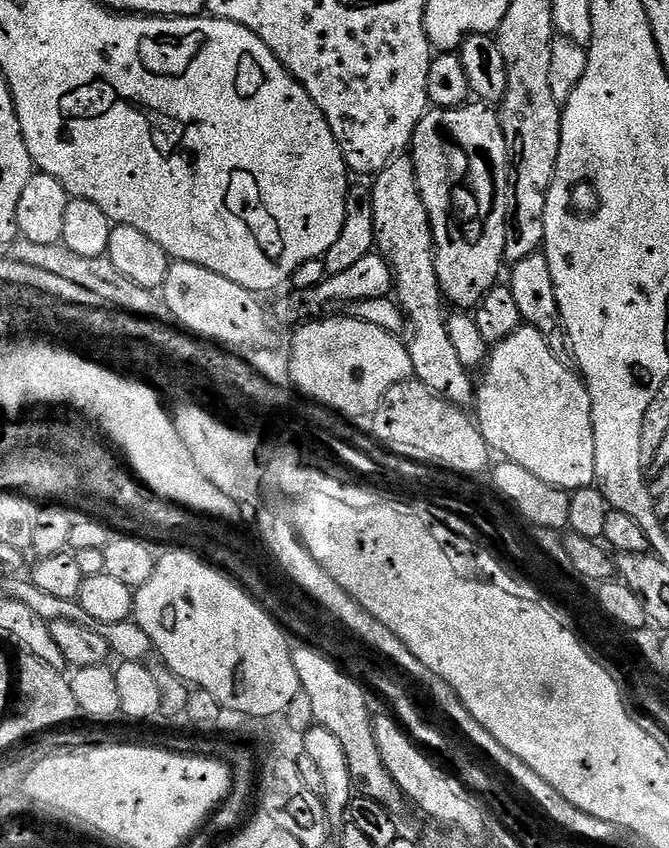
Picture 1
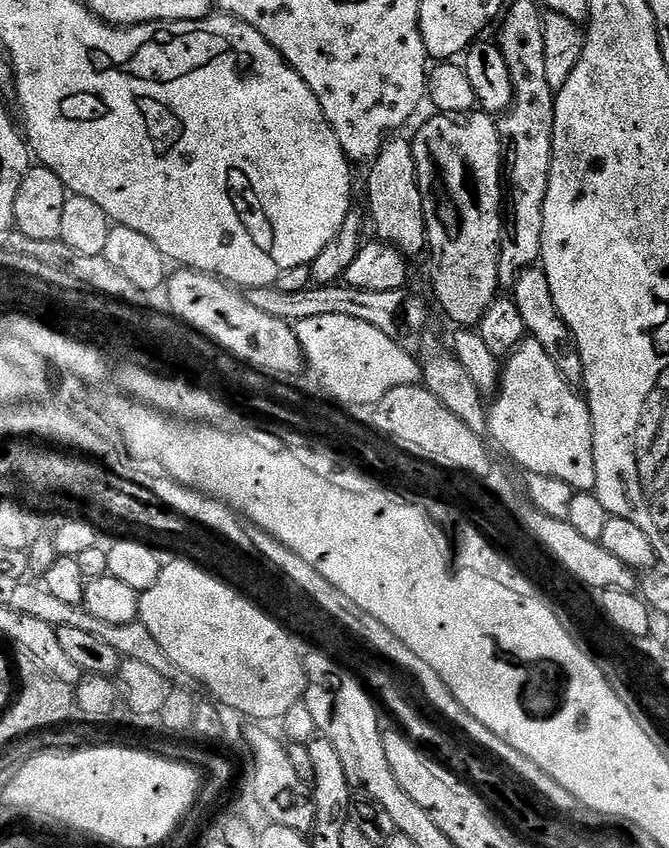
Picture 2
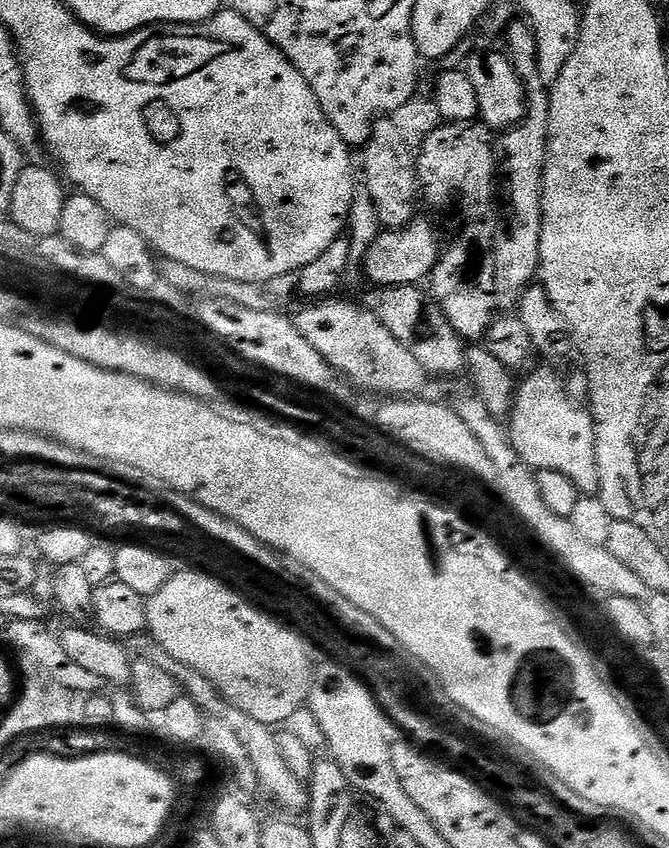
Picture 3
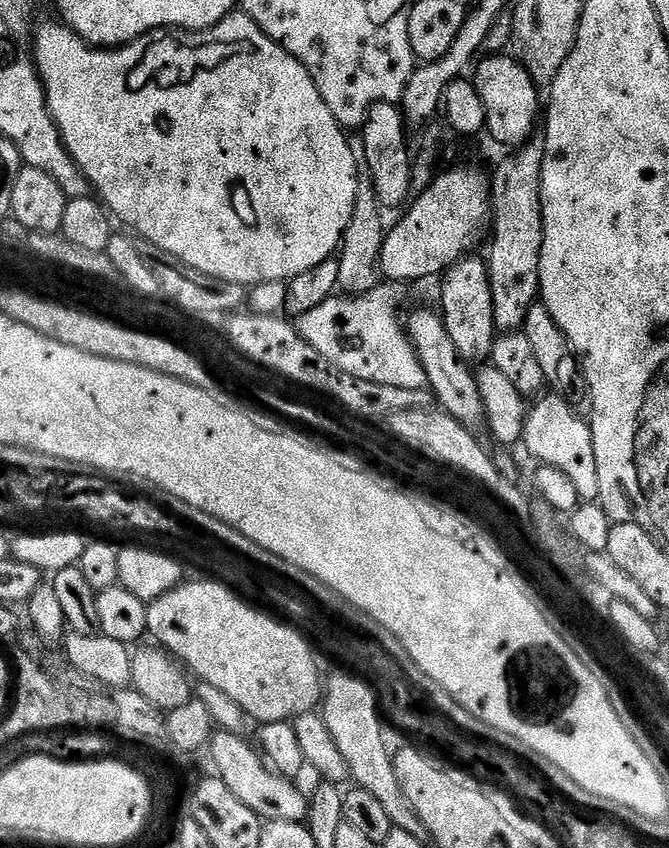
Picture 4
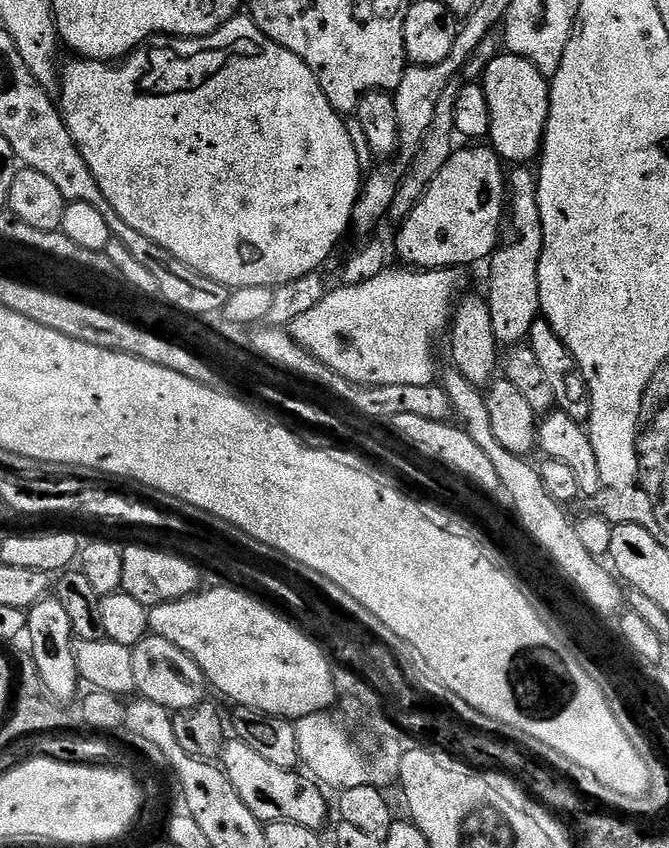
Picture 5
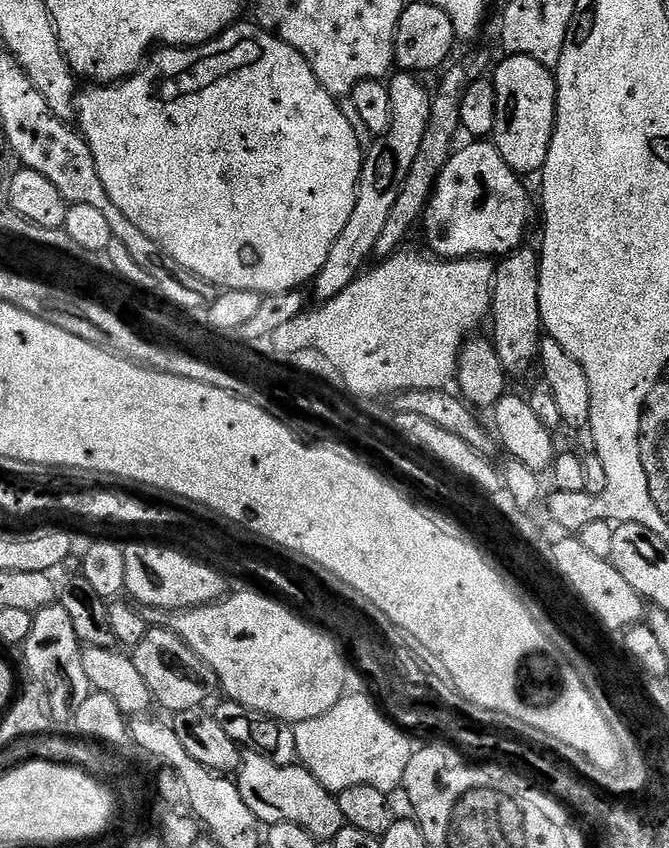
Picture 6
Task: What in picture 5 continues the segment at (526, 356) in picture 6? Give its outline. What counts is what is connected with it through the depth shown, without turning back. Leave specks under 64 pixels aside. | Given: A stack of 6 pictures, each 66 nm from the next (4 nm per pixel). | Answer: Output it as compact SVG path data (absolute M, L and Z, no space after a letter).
M516 166L507 177L510 196L510 223L502 243L490 257L488 268L488 292L486 299L490 310L490 326L494 326L494 338L501 346L520 346L525 343L536 320L541 319L540 291L538 290L538 262L542 258L544 235L542 234L542 214L538 210L536 197L537 173L531 167Z

